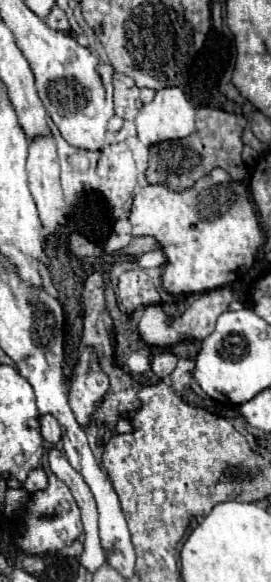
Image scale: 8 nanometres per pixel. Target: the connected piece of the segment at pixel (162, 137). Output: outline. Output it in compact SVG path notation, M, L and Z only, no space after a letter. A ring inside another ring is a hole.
M180 88L156 92L150 104L144 104L136 116L140 142L150 148L166 140L180 140L194 132L194 108Z

